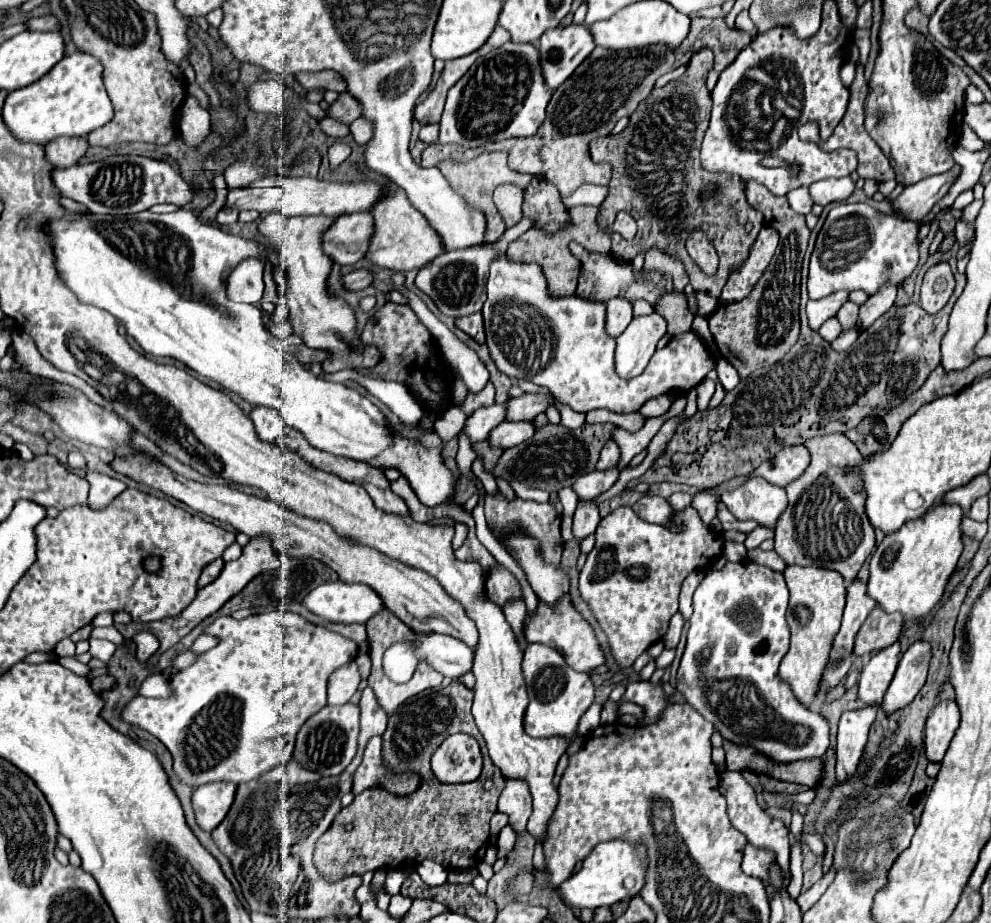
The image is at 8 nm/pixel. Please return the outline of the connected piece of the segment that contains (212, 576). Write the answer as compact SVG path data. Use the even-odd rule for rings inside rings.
M222 558L210 562L210 564L202 570L202 576L200 576L200 580L198 580L198 586L206 586L206 584L214 582L214 580L218 578L218 570L222 570L222 566L224 566L224 560L222 560Z

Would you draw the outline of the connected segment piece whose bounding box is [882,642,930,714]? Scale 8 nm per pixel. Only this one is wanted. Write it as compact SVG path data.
M914 642L902 656L892 684L882 700L884 714L892 714L908 706L926 682L930 662L928 642Z

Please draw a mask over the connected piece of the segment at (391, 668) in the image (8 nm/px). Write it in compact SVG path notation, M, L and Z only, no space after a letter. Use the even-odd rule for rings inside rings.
M410 628L410 632L412 632L414 640L400 640L384 652L384 662L382 662L384 674L392 682L396 682L396 684L408 682L420 662L428 662L434 670L438 670L440 674L454 678L454 680L472 668L472 650L464 642L460 642L452 636L446 636L446 634L438 634L438 632L418 632L412 628Z

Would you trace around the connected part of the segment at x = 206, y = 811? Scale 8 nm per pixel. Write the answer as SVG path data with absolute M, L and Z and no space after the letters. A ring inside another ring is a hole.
M216 782L196 788L192 794L196 824L204 832L212 832L230 810L234 794L236 794L236 786L232 786L230 782Z

